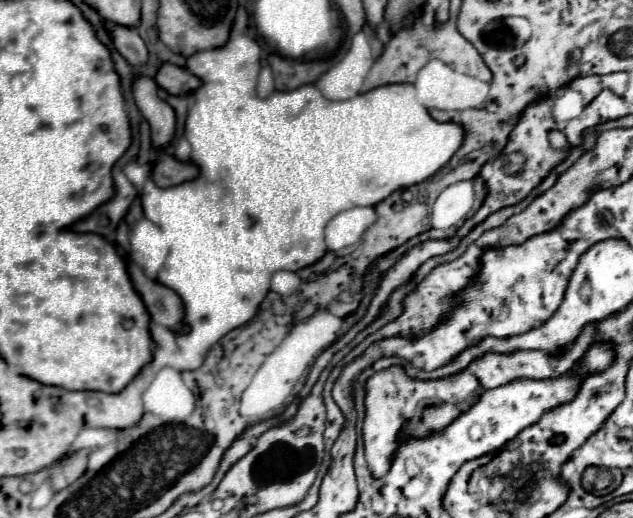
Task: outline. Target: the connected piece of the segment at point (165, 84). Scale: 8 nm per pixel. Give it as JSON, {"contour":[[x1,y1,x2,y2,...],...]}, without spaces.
{"contour":[[164,62,158,68,156,84,164,88,168,94,188,94,186,90,196,90,200,86,200,80,194,74,190,74,188,70,178,68,170,62]]}

